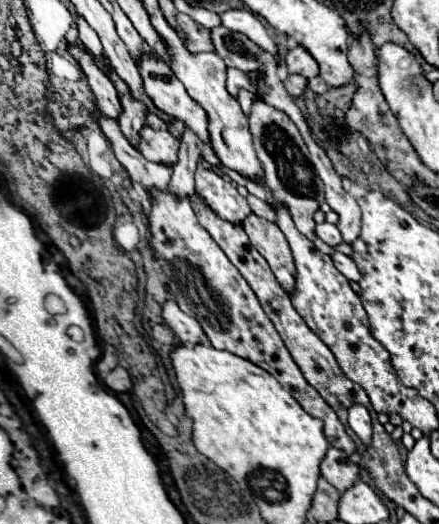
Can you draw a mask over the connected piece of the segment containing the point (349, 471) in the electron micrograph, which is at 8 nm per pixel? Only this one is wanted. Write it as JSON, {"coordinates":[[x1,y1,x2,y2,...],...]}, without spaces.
{"coordinates":[[331,447,321,463,321,475,337,489,337,491,347,491,359,481,359,471,361,467,351,461,351,457,341,451]]}

